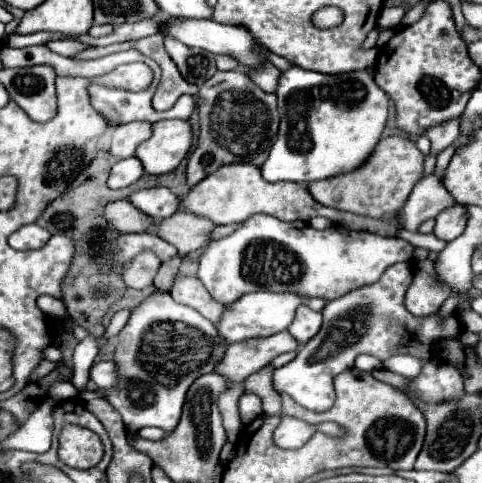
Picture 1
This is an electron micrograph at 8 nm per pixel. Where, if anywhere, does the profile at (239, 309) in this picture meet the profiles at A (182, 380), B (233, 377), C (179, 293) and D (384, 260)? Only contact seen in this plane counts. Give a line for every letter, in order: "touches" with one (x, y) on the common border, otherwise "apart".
A: touches (220, 335)
B: touches (257, 338)
C: touches (221, 315)
D: touches (271, 291)

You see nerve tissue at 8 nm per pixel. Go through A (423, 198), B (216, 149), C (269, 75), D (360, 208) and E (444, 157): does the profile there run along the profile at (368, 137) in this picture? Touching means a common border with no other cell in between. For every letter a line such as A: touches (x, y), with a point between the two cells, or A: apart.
A: apart
B: touches (277, 130)
C: touches (277, 82)
D: touches (350, 171)
E: apart

